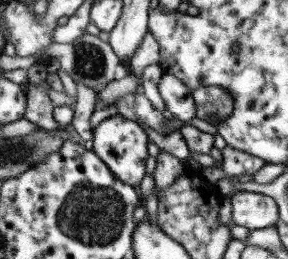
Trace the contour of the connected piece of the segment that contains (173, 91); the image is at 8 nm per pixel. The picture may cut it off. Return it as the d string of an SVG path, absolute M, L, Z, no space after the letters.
M162 74L157 90L165 105L165 110L171 112L174 118L188 122L197 115L197 108L192 100L192 92L183 81L173 75Z

